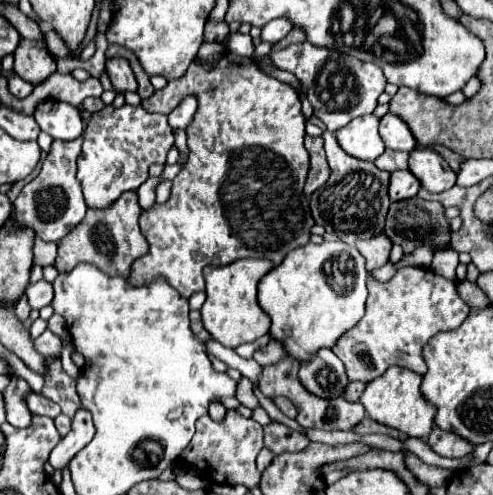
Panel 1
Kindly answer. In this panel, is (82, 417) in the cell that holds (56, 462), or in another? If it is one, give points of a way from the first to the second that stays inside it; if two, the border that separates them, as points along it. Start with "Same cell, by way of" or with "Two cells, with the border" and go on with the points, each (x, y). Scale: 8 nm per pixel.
Same cell, by way of (77, 446), (78, 425)

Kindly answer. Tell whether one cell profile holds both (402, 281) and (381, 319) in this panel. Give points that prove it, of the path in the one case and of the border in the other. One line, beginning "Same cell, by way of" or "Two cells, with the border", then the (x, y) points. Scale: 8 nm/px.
Same cell, by way of (395, 301)

